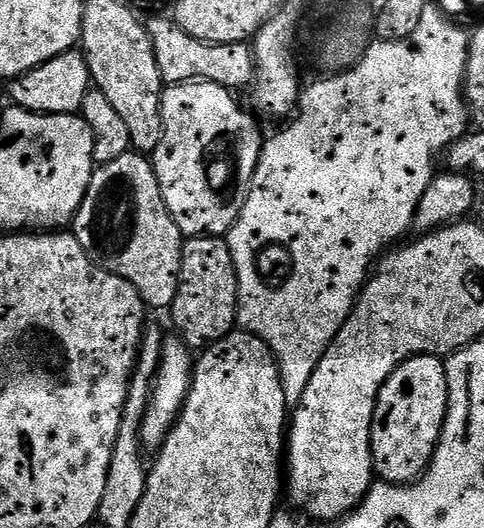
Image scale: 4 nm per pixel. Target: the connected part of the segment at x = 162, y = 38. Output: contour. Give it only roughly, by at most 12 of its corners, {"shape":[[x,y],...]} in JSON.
{"shape":[[171,17],[146,25],[165,83],[253,85],[248,42],[190,38]]}

